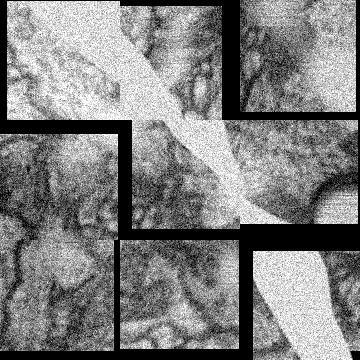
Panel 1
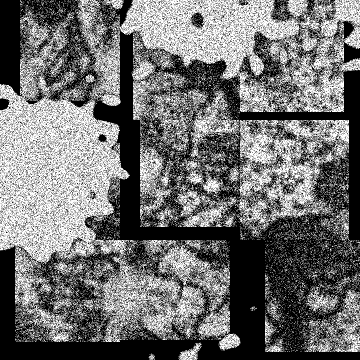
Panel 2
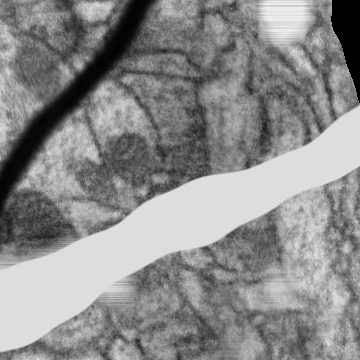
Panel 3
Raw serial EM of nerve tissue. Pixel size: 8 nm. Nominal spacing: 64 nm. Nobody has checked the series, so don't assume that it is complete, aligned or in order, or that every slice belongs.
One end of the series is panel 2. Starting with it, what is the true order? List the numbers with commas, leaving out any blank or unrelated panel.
2, 3, 1

